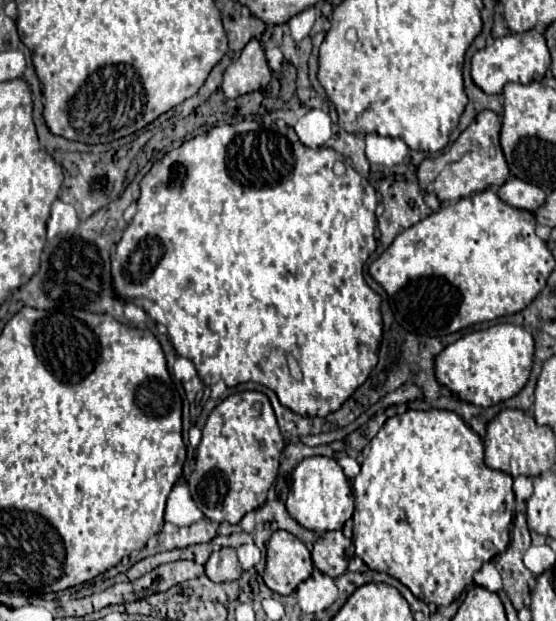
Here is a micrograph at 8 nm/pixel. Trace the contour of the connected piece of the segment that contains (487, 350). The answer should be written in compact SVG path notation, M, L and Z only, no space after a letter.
M496 324L486 330L470 332L446 346L434 358L434 372L442 386L456 394L462 402L474 406L494 406L518 394L528 380L534 356L532 334L522 326Z

